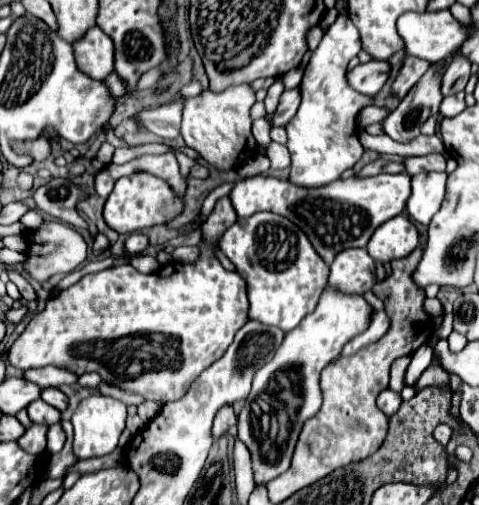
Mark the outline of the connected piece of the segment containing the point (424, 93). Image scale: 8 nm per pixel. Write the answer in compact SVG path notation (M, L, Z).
M445 61L431 63L429 71L411 87L411 91L405 95L405 99L399 103L399 107L385 119L385 133L387 133L391 139L401 141L401 143L415 139L415 137L419 135L421 123L425 123L433 113L439 111L439 105L441 105L441 99L443 99L443 95L441 95L443 71L439 71L439 69L441 69L443 63L445 63Z

